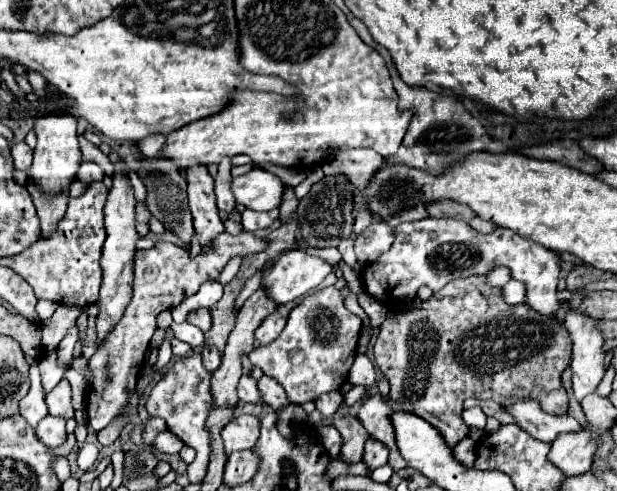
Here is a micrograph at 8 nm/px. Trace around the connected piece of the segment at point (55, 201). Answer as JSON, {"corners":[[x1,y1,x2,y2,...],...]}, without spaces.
{"corners":[[34,182,28,184,28,192,34,200,34,206,38,210,40,226,42,226,42,236,50,236,52,230,56,228,56,222,64,216,66,204,68,204,68,190,62,190,58,194,44,194,34,186]]}

